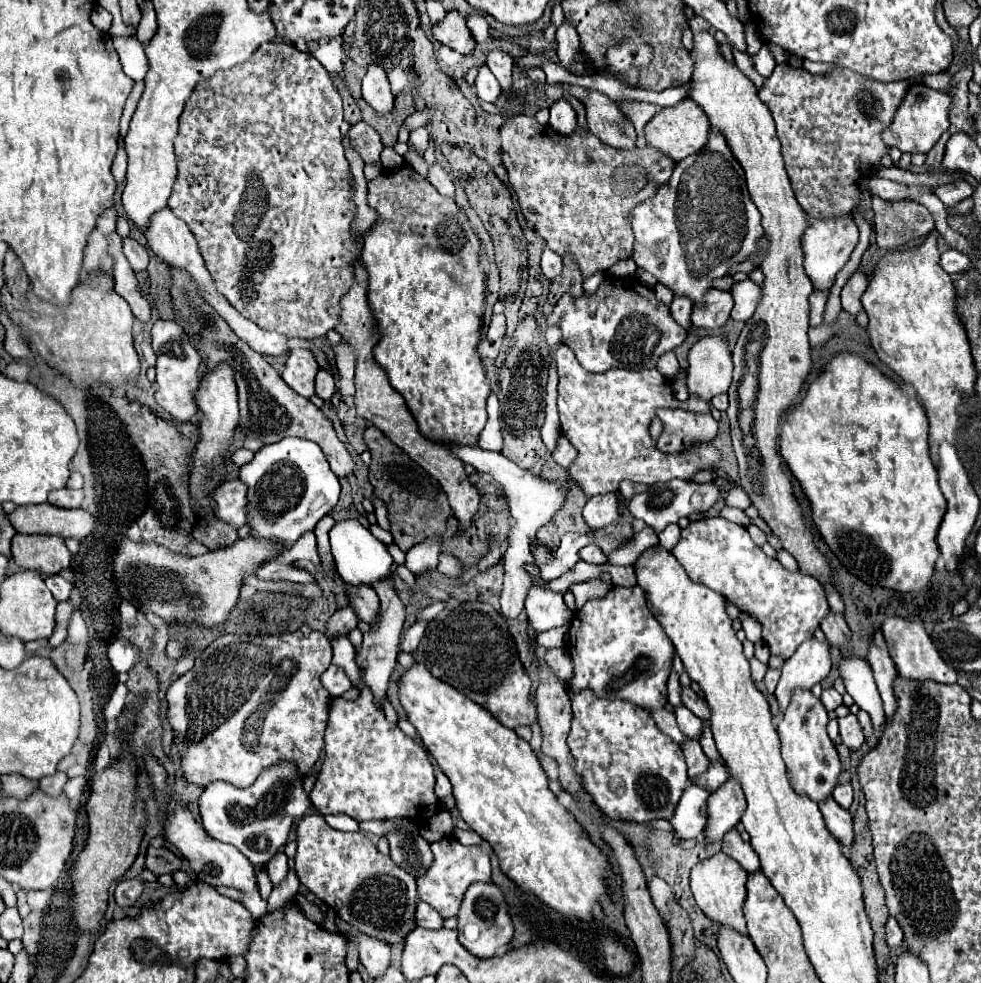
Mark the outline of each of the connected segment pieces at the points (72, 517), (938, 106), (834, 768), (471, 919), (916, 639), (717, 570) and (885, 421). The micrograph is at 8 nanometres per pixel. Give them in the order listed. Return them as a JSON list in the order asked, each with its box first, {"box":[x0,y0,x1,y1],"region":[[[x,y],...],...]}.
[{"box":[2,501,95,539],"region":[[[11,501],[2,503],[2,507],[5,513],[9,513],[7,519],[18,533],[59,535],[63,539],[67,537],[85,539],[95,529],[93,517],[83,509],[57,509],[51,503],[17,507]]]},{"box":[883,83,951,153],"region":[[[923,83],[911,85],[903,103],[899,105],[893,123],[883,131],[883,141],[889,147],[897,147],[903,153],[927,153],[937,139],[949,129],[949,105],[951,97],[943,91],[935,91]]]},{"box":[777,691,841,803],"region":[[[793,691],[791,703],[777,727],[781,739],[781,755],[787,765],[787,775],[799,795],[807,795],[815,803],[825,801],[841,775],[841,761],[833,741],[827,735],[827,711],[811,691]]]},{"box":[459,883,513,957],"region":[[[473,883],[467,889],[459,909],[459,943],[477,957],[495,957],[513,937],[513,921],[501,889],[495,883]]]},{"box":[881,615,957,685],"region":[[[893,615],[893,617],[885,619],[881,631],[885,635],[889,655],[895,661],[895,667],[901,677],[911,679],[911,681],[935,681],[935,683],[947,683],[947,685],[953,685],[957,681],[955,669],[941,659],[937,647],[933,645],[933,641],[927,635],[927,631],[923,629],[923,625],[915,625],[913,621]]]},{"box":[671,517,829,659],"region":[[[723,517],[691,521],[689,527],[681,529],[681,539],[671,552],[693,581],[703,583],[703,585],[715,589],[717,593],[723,593],[723,597],[729,603],[733,603],[741,613],[755,617],[763,627],[763,641],[767,643],[769,653],[777,655],[781,659],[789,659],[805,639],[811,639],[815,629],[819,627],[821,619],[829,613],[825,591],[823,591],[821,583],[817,583],[817,579],[813,579],[807,573],[801,573],[801,571],[787,571],[777,559],[767,557],[761,551],[761,547],[757,547],[751,541],[745,527],[735,525]]]},{"box":[779,353,947,593],"region":[[[839,353],[829,365],[825,365],[819,379],[815,383],[811,383],[807,397],[797,407],[793,407],[791,411],[787,411],[783,415],[779,453],[785,459],[785,463],[789,465],[791,473],[801,483],[801,487],[803,487],[803,491],[805,491],[811,507],[813,507],[813,521],[815,521],[817,529],[821,531],[823,539],[827,541],[831,551],[837,555],[837,559],[843,563],[843,567],[869,585],[887,587],[887,589],[893,589],[899,593],[917,593],[917,591],[925,589],[933,577],[935,561],[939,557],[939,547],[935,543],[935,537],[937,537],[937,527],[943,519],[947,501],[945,501],[945,497],[939,489],[939,483],[937,483],[937,469],[929,457],[927,433],[929,433],[929,423],[927,423],[927,415],[925,415],[923,407],[919,405],[919,401],[909,399],[895,381],[887,379],[873,365],[869,365],[867,361],[863,361],[861,357],[851,355],[851,353]]]}]

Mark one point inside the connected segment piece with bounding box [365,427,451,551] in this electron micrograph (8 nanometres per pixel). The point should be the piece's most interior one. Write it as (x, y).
(418, 508)

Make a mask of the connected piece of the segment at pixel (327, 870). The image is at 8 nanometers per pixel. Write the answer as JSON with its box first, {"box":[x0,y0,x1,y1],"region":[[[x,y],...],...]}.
{"box":[295,815,417,945],"region":[[[307,815],[297,825],[297,855],[295,871],[299,881],[323,903],[333,907],[337,915],[349,923],[353,929],[381,939],[389,945],[403,943],[405,935],[417,927],[415,909],[417,909],[417,885],[415,879],[391,861],[389,855],[377,851],[377,847],[361,833],[343,833],[327,825],[323,815]]]}

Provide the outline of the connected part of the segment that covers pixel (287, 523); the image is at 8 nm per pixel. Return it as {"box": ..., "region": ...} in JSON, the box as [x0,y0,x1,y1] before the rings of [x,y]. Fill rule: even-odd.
{"box":[241,437,339,549],"region":[[[287,437],[271,445],[263,445],[255,459],[241,467],[241,481],[249,491],[249,525],[255,537],[265,537],[289,549],[305,531],[313,531],[317,521],[325,517],[339,501],[339,479],[331,471],[321,447],[307,439]],[[279,465],[291,465],[295,471],[287,475]]]}

